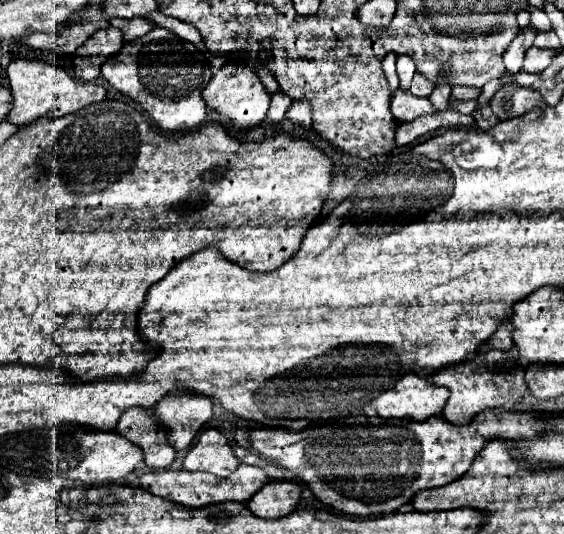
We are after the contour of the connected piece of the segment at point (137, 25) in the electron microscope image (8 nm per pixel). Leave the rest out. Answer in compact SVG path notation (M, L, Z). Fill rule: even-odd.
M112 18L110 24L122 30L124 40L140 38L144 32L150 32L156 26L152 20L146 20L146 18L130 18L130 20L126 20L126 18Z

